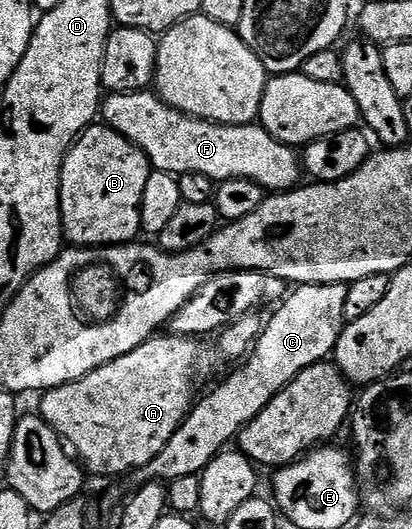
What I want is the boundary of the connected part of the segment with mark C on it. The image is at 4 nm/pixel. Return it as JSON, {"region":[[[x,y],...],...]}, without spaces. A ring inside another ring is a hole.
{"region":[[[312,284],[295,285],[278,303],[274,314],[265,319],[261,334],[254,348],[241,363],[235,374],[230,374],[207,398],[199,397],[190,407],[190,413],[176,428],[172,440],[164,444],[164,452],[137,471],[139,483],[160,481],[165,484],[180,480],[180,476],[201,475],[202,469],[237,439],[238,433],[304,368],[327,361],[334,353],[334,346],[342,335],[347,320],[344,304],[348,297],[348,285]]]}

